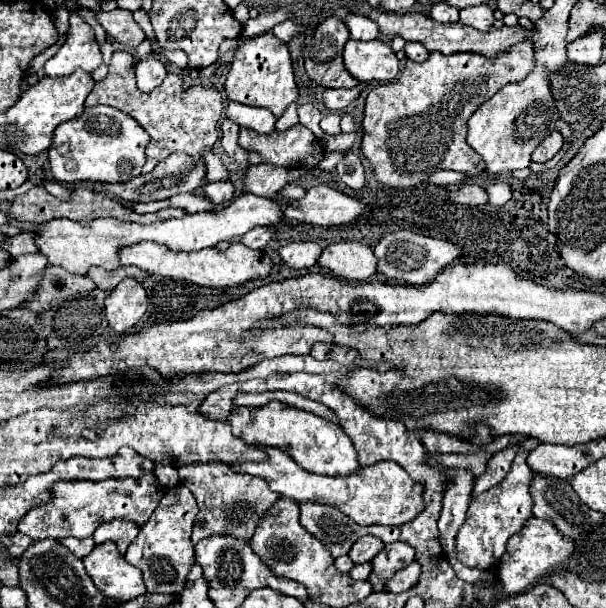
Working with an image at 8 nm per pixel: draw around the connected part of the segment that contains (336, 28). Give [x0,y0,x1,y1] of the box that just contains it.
[304,17,358,89]

